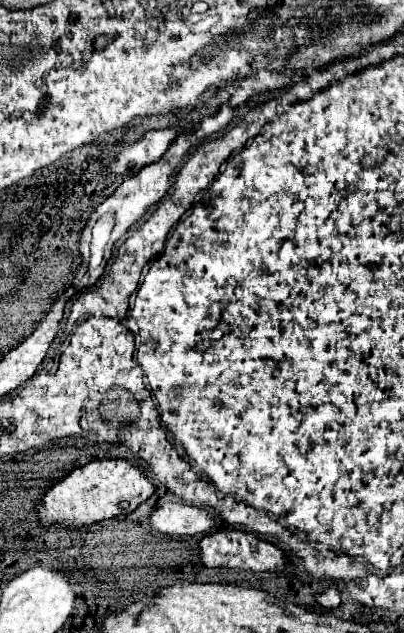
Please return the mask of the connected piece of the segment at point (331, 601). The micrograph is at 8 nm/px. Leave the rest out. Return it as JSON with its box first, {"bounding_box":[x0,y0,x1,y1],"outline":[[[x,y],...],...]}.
{"bounding_box":[316,587,340,609],"outline":[[[328,587],[328,589],[326,589],[322,595],[318,595],[316,599],[318,599],[318,603],[320,603],[322,607],[326,607],[326,609],[334,609],[334,607],[340,605],[340,593],[338,593],[336,587]]]}

